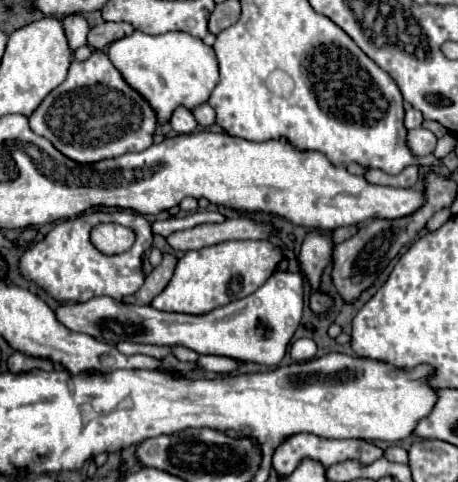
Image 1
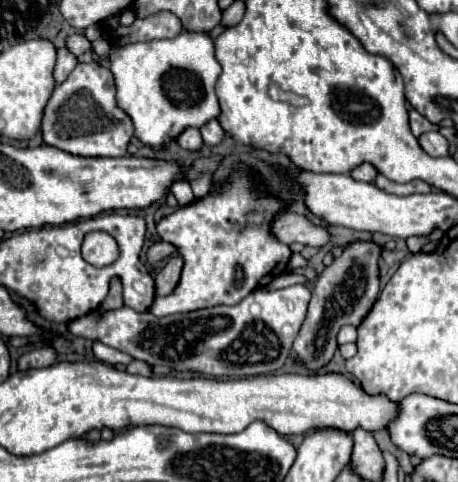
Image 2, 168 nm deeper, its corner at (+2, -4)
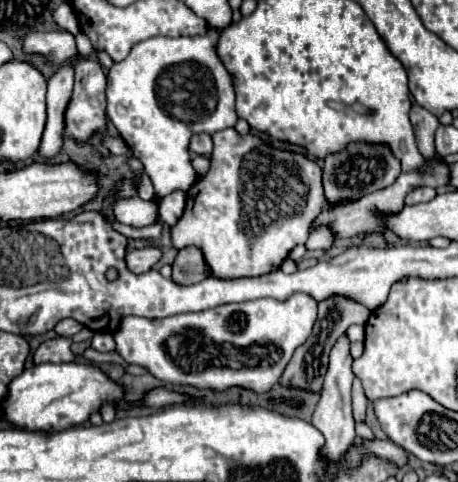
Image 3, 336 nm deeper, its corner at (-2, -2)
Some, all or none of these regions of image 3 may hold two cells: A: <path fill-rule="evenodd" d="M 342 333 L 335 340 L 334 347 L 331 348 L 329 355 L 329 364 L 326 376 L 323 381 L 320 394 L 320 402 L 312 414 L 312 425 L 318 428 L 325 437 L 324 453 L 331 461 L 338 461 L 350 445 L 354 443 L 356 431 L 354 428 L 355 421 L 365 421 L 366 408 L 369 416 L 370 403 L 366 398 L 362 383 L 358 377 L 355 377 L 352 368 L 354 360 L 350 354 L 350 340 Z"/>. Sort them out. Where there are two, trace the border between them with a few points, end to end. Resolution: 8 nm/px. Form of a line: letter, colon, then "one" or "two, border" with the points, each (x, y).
A: two, border (355, 377), (350, 386), (352, 416), (355, 420)

